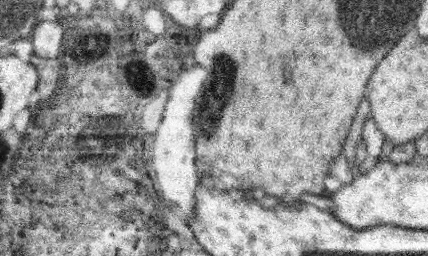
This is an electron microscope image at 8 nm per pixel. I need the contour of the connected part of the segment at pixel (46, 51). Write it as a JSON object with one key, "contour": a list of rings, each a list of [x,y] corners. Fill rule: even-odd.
{"contour":[[[42,21],[35,25],[31,33],[34,53],[43,59],[55,59],[63,45],[63,27],[53,21]]]}

